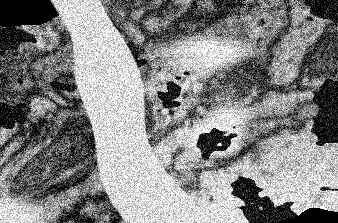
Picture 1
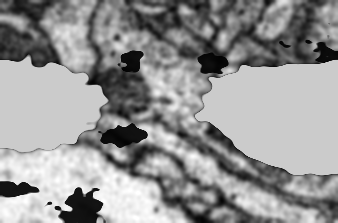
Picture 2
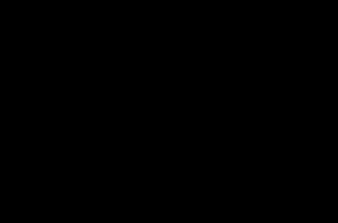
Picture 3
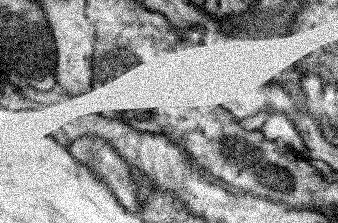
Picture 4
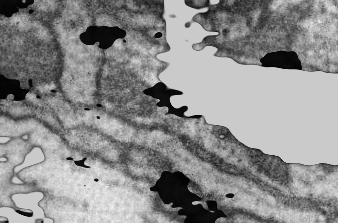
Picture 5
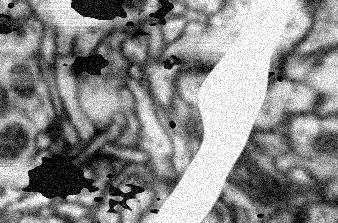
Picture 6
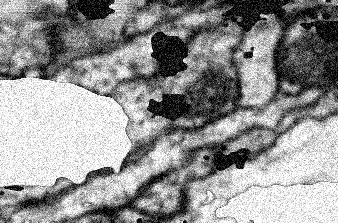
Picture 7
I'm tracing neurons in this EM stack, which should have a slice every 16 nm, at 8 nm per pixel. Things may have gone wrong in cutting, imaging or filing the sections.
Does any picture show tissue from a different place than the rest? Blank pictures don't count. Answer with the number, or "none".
6

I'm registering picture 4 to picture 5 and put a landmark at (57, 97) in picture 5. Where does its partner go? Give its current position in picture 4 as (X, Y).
(55, 92)

